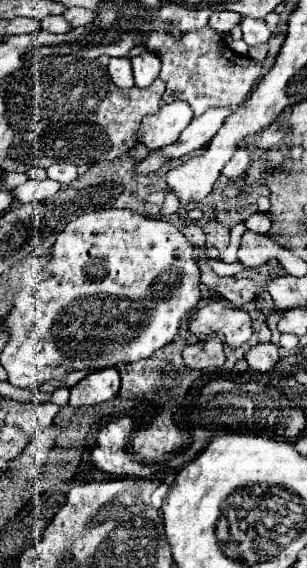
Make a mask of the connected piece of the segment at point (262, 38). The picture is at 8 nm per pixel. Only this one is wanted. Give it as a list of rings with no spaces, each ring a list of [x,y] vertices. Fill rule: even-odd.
[[[243,17],[243,21],[241,21],[241,31],[243,31],[243,41],[245,41],[249,47],[267,43],[267,39],[271,37],[271,31],[267,29],[267,25],[265,25],[263,19]]]

